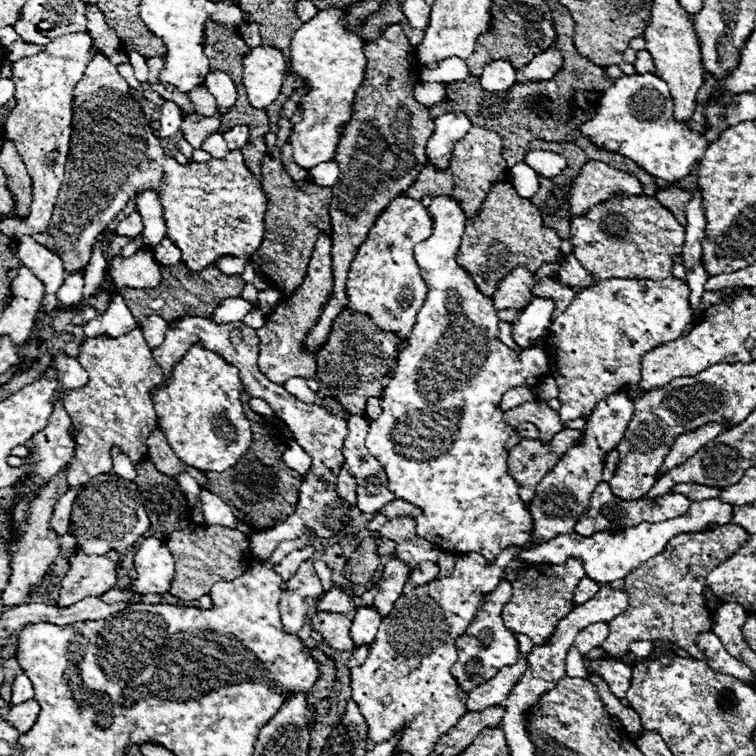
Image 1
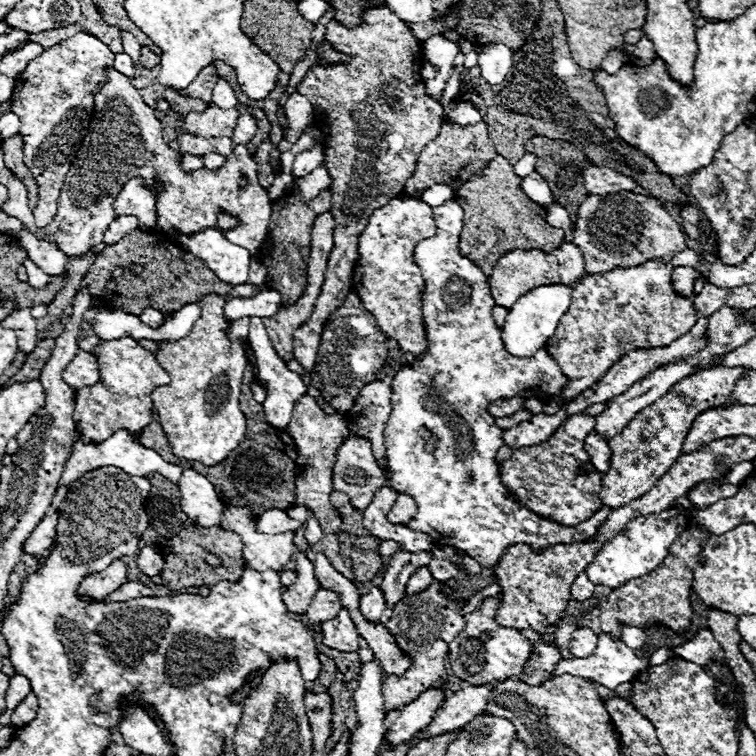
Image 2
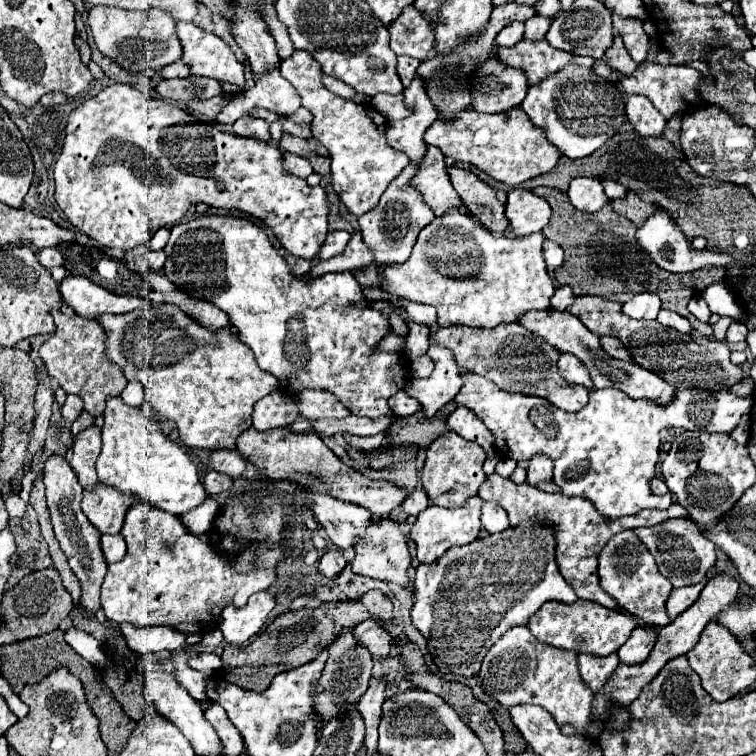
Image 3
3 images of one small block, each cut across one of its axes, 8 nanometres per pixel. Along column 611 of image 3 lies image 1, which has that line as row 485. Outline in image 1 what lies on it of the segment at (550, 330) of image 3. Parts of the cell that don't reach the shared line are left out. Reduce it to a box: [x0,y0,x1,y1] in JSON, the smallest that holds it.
[344,416,396,514]

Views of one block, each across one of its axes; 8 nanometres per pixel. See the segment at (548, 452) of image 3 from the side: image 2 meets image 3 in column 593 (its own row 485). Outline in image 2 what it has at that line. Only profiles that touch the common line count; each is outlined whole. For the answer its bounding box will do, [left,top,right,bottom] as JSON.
[386,200,570,568]

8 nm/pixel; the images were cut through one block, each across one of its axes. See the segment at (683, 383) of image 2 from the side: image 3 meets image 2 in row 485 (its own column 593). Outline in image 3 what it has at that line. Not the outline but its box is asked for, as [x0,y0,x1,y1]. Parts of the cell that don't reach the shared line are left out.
[528,600,634,656]

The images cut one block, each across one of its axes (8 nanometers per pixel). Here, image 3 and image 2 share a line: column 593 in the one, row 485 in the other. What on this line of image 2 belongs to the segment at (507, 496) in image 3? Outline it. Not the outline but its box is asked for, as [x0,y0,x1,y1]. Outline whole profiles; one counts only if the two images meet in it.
[500,414,602,526]

